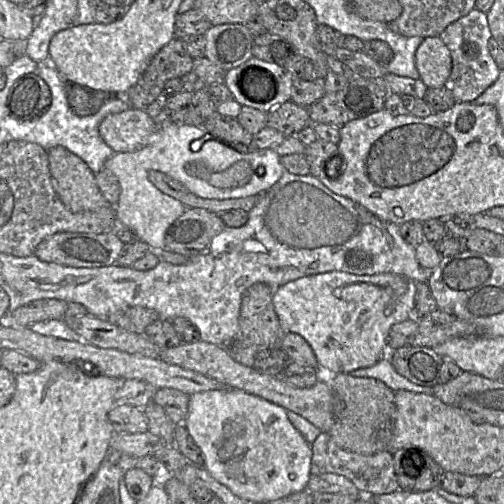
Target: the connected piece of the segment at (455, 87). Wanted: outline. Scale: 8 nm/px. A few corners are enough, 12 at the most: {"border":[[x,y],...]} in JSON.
{"border":[[473,9],[439,37],[452,70],[445,88],[473,103],[501,71],[487,13]]}

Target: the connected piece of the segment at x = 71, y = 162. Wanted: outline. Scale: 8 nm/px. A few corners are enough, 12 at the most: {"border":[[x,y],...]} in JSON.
{"border":[[64,147],[48,150],[54,191],[73,213],[110,207],[95,175]]}

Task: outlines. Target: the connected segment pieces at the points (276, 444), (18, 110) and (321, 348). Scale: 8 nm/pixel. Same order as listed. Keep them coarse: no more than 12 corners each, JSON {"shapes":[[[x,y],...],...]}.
{"shapes":[[[239,389],[190,395],[204,468],[243,500],[306,490],[312,445]],[[35,73],[18,78],[7,96],[10,114],[42,117],[52,103]],[[331,271],[275,287],[285,333],[334,376],[415,316],[403,275]]]}

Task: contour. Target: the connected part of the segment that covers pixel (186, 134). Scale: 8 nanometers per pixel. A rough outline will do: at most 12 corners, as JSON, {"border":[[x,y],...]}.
{"border":[[145,111],[156,141],[105,162],[117,224],[165,249],[193,194],[253,196],[284,172],[203,126]]}

